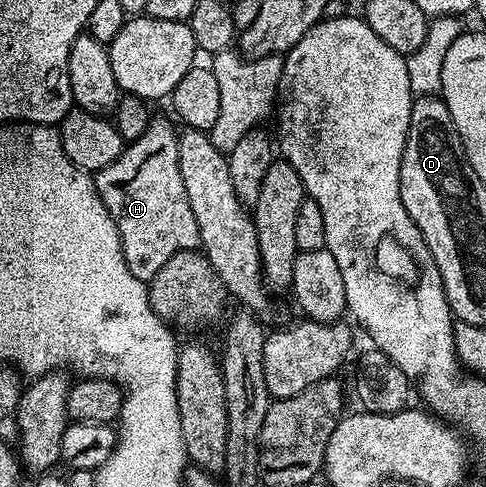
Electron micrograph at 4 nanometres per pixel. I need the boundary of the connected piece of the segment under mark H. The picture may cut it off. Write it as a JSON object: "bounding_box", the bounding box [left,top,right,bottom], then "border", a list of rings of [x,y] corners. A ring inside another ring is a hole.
{"bounding_box":[95,120,200,283],"border":[[[150,120],[147,131],[139,135],[139,139],[128,142],[122,149],[119,159],[95,174],[97,190],[111,211],[111,219],[115,219],[115,227],[119,227],[119,235],[123,243],[123,255],[127,259],[127,267],[131,267],[131,275],[135,279],[149,283],[159,269],[176,252],[191,252],[200,246],[199,226],[194,212],[188,202],[187,190],[179,171],[178,130],[173,130],[174,122]]]}

